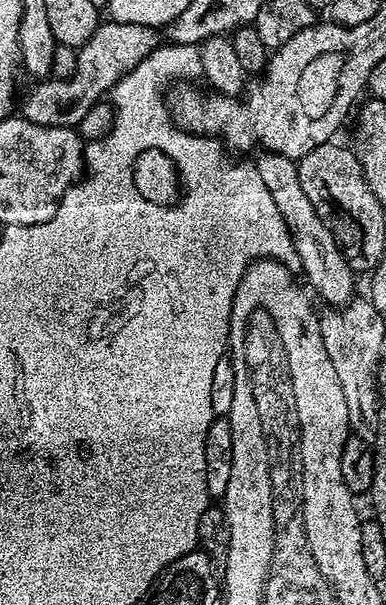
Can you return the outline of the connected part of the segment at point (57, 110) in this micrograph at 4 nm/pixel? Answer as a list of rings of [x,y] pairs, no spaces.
[[[113,19],[99,24],[98,30],[84,43],[80,50],[82,58],[78,61],[78,70],[71,81],[54,81],[42,79],[30,89],[26,102],[21,102],[21,116],[41,125],[77,126],[90,113],[90,108],[101,97],[109,94],[114,84],[124,75],[128,75],[148,54],[157,49],[160,38],[157,37],[155,26],[140,25],[137,21],[116,21]]]

